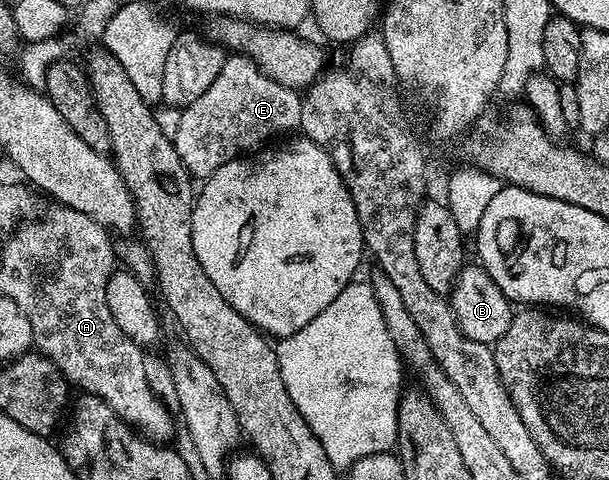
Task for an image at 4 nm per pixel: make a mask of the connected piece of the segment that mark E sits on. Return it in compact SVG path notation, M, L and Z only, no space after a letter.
M231 53L217 81L201 93L188 107L178 112L179 124L173 130L173 142L185 169L192 177L206 177L212 175L221 165L231 159L238 159L256 149L262 148L266 139L274 135L283 135L286 131L295 131L301 121L301 105L303 104L300 92L293 87L286 87L273 81L268 75L256 68L253 60L246 55Z

